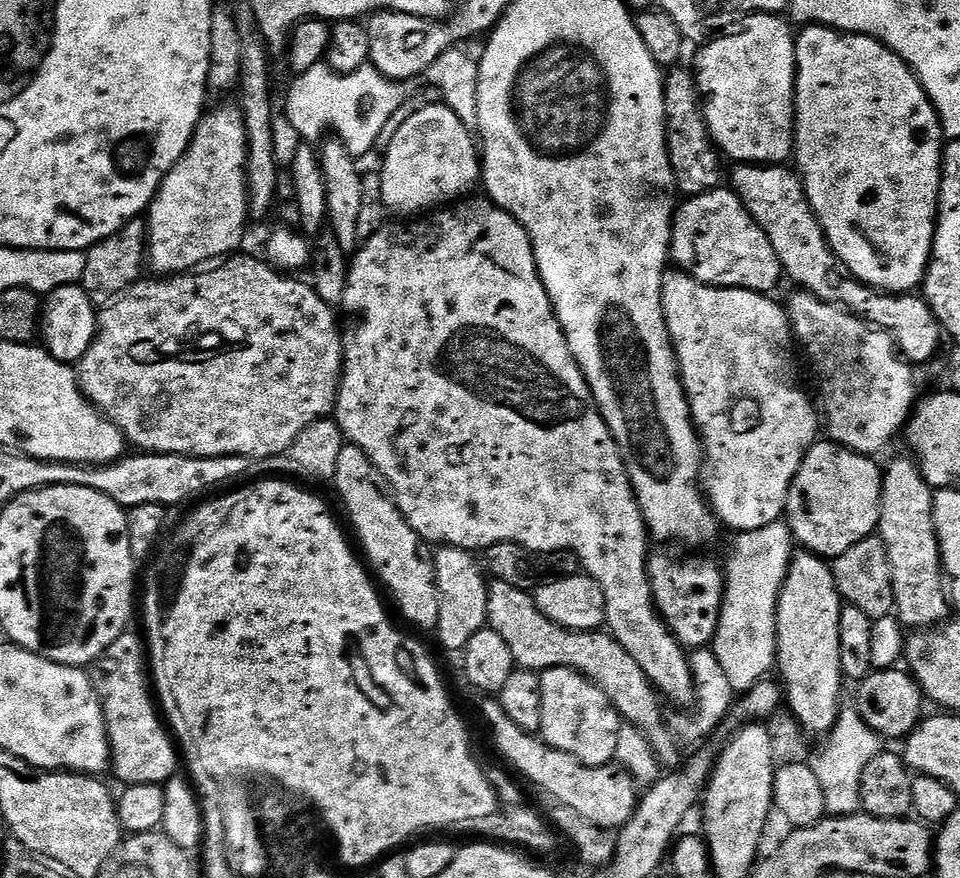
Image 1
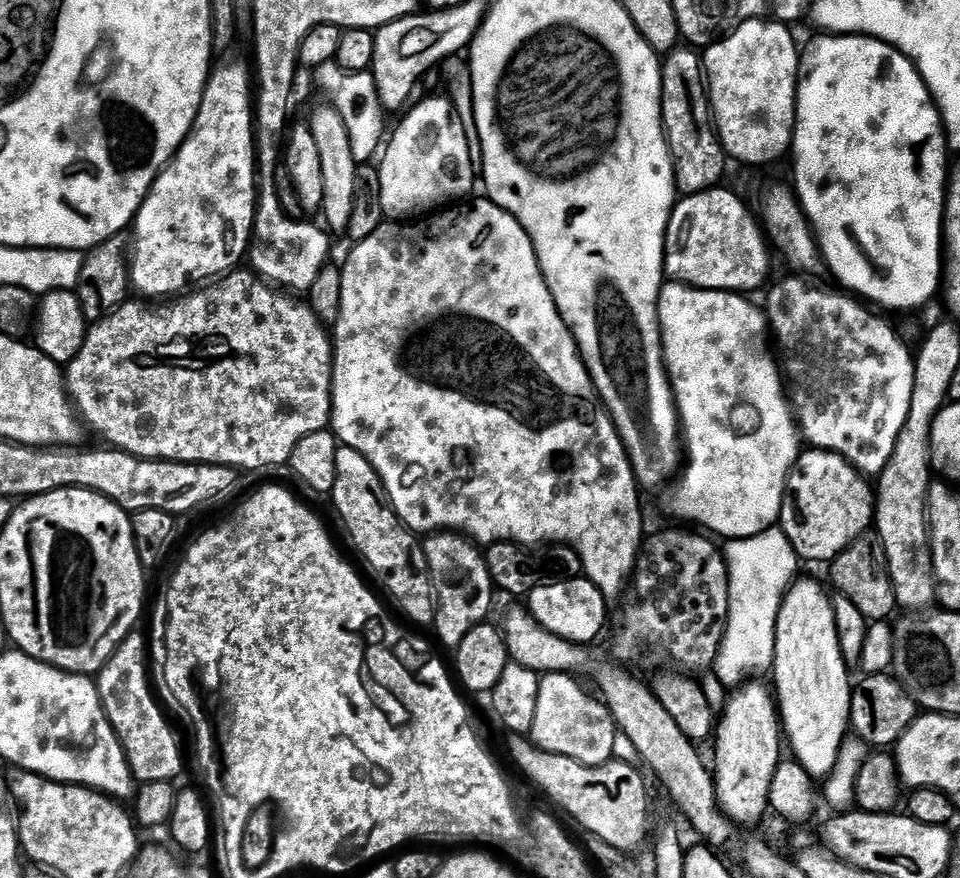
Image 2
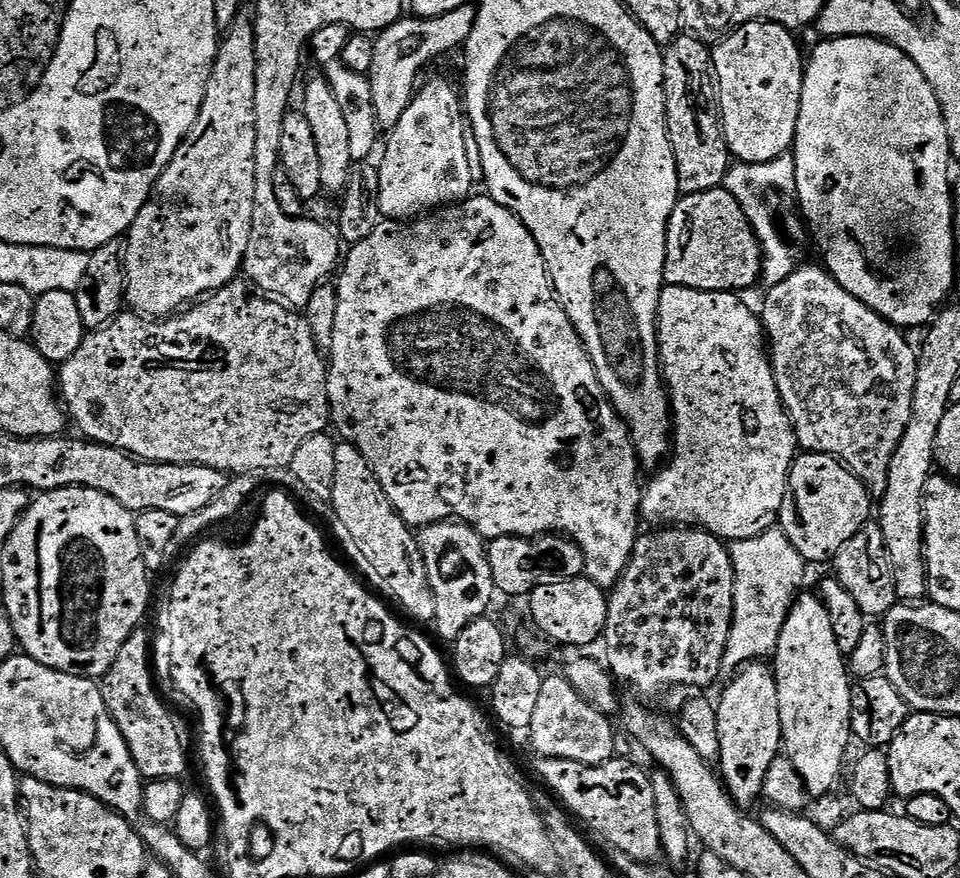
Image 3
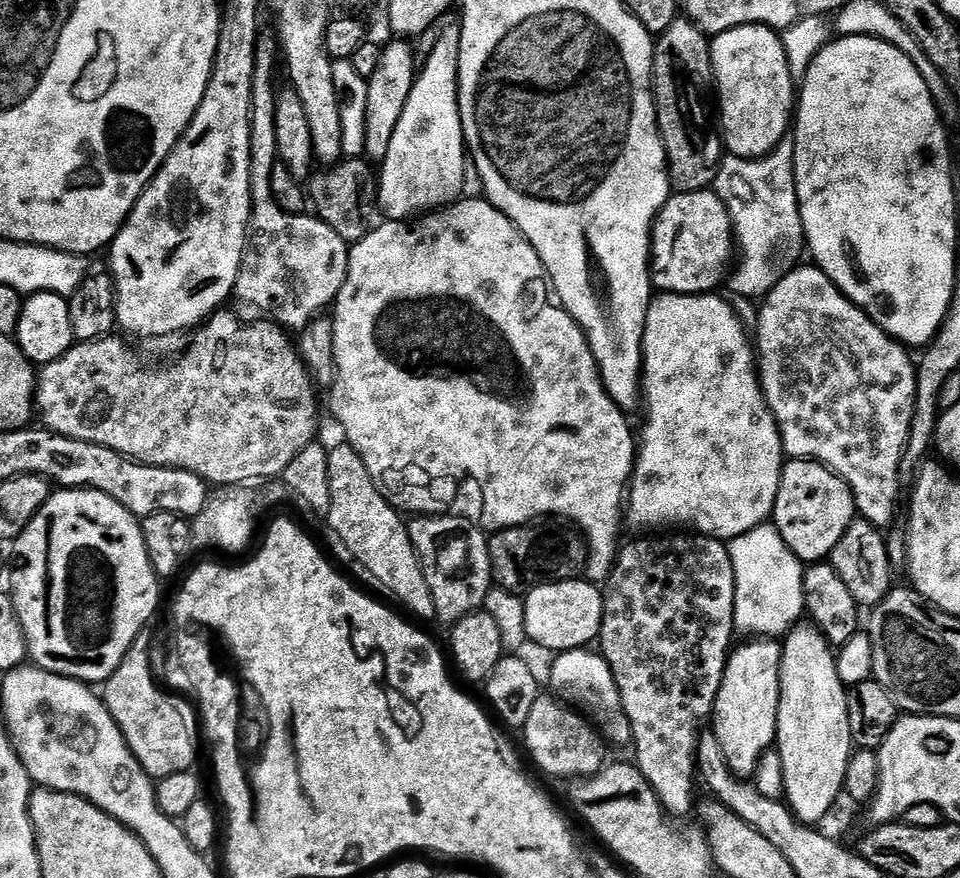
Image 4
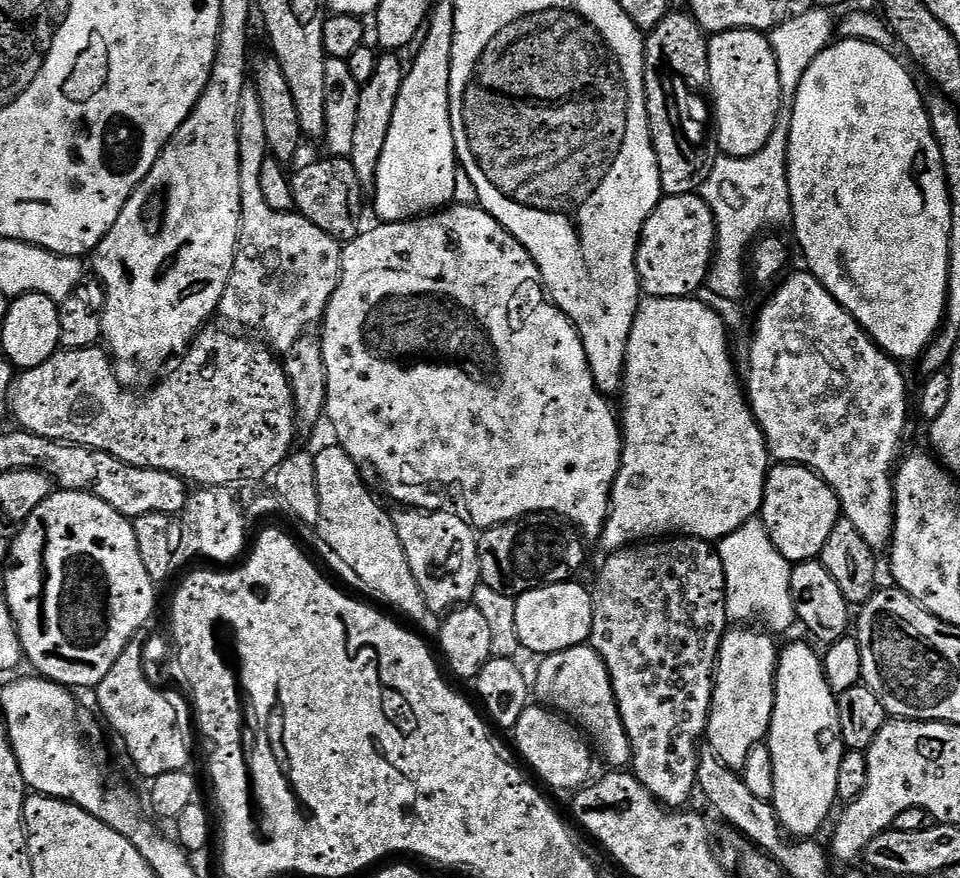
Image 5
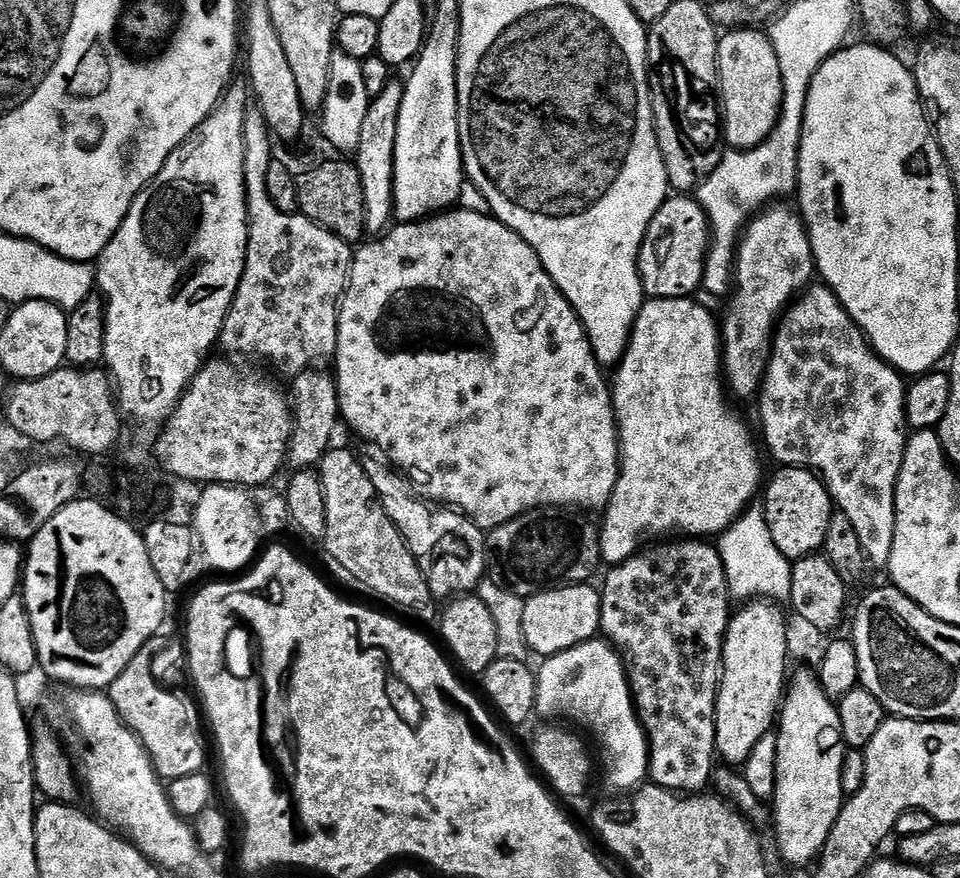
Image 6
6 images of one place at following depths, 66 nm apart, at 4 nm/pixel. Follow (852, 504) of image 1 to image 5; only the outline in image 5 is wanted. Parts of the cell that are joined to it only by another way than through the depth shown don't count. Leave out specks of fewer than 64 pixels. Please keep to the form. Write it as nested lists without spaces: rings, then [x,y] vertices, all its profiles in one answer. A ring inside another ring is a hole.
[[[784,464],[771,469],[762,520],[774,546],[789,562],[814,560],[826,546],[836,523],[842,518],[842,505],[835,489],[819,472],[803,464]]]

